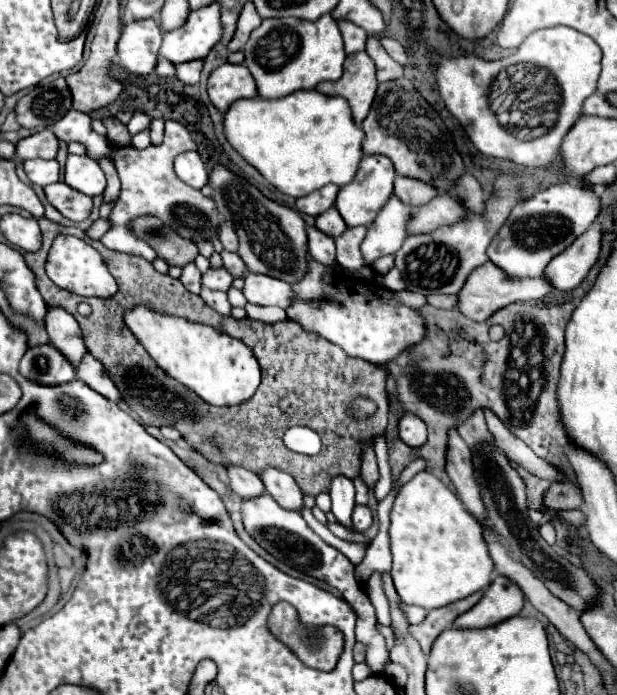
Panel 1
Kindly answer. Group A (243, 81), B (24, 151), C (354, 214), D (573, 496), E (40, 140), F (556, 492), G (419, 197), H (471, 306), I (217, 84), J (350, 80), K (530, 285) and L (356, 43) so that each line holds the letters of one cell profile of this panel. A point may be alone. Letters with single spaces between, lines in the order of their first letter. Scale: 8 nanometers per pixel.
A I
B E
C
D F
G
H K
J
L

